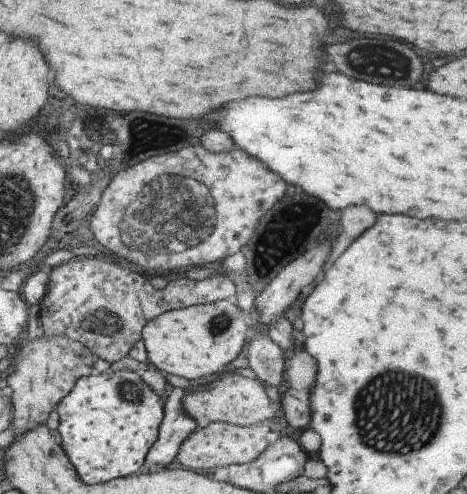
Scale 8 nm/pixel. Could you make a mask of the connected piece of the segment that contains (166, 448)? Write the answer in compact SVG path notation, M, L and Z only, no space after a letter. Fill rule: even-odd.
M178 387L164 395L158 435L145 455L143 466L157 464L165 468L171 464L187 435L199 427L194 418L184 413L182 400L185 396L186 390Z

